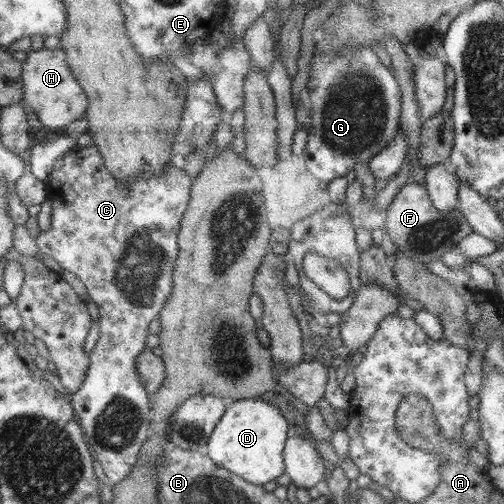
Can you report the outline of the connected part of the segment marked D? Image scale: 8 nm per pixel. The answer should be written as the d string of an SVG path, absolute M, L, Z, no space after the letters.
M271 398L240 399L225 407L220 421L212 428L207 455L218 467L224 467L254 485L262 485L284 472L282 448L288 430L285 418L273 406Z

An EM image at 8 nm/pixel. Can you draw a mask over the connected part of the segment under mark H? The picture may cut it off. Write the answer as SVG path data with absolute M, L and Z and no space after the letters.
M45 45L38 51L30 51L22 61L24 80L24 103L35 112L37 118L49 130L60 131L69 124L86 118L88 94L80 85L72 67L68 65L68 54L60 45Z

